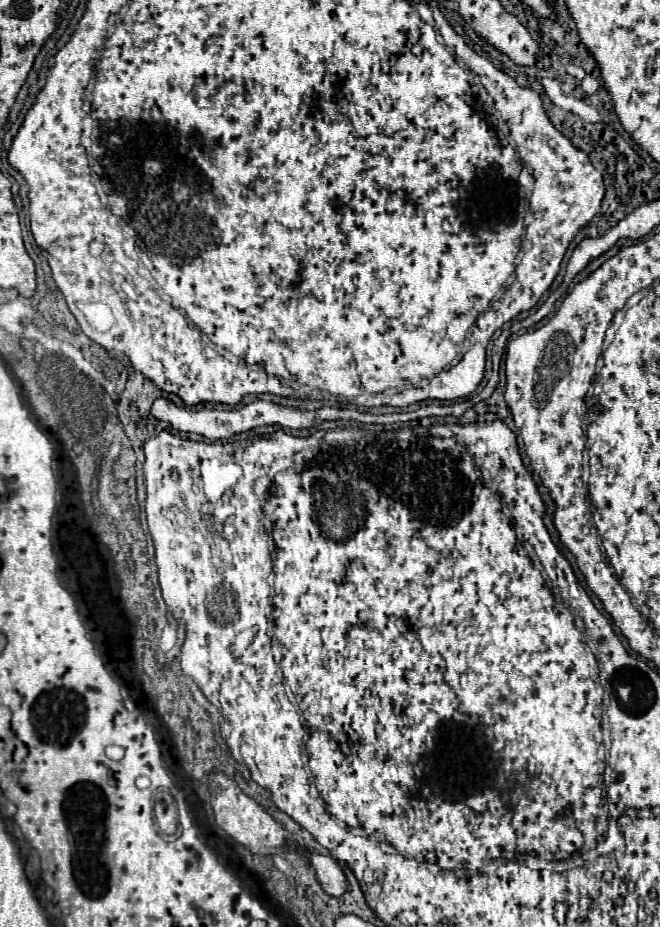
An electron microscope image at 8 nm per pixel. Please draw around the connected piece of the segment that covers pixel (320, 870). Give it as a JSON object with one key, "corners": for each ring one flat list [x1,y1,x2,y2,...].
{"corners":[[307,855,309,863,315,867,317,871,317,879,321,881,323,889,333,895,333,897,339,897,345,893,347,885,345,885,345,875,341,871,341,867,331,859,331,857,325,857,325,855]]}

